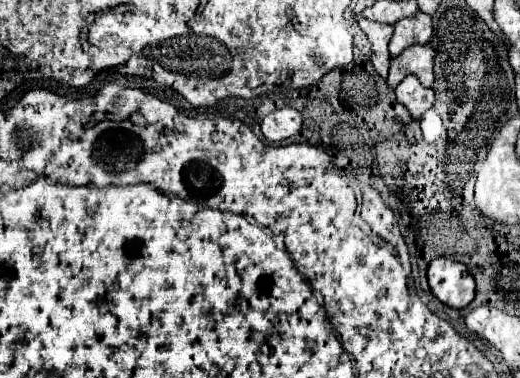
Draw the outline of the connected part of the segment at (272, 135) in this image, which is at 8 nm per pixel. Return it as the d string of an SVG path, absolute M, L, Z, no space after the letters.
M291 107L273 111L273 113L265 115L261 121L261 131L263 131L265 139L275 141L275 143L295 135L299 129L301 129L301 113Z

